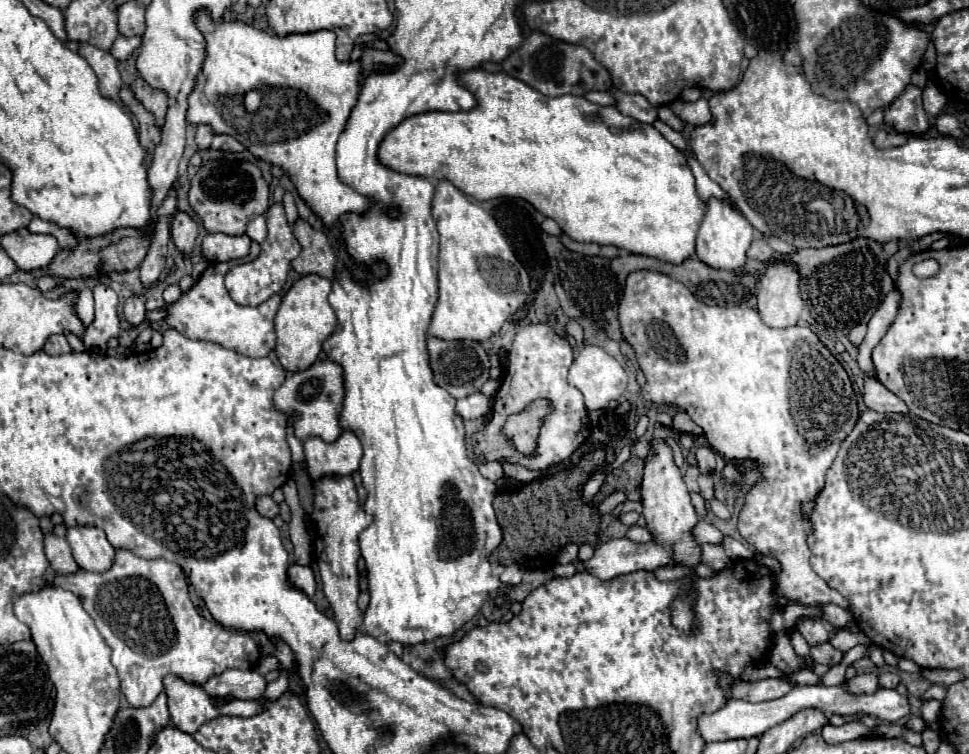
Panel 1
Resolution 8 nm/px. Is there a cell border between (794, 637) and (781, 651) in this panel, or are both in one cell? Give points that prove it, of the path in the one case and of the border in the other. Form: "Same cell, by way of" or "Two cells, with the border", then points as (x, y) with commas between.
Two cells, with the border (787, 633), (788, 642), (791, 642), (791, 645), (795, 648), (795, 651), (798, 652), (799, 655), (805, 656), (806, 658), (810, 659)

